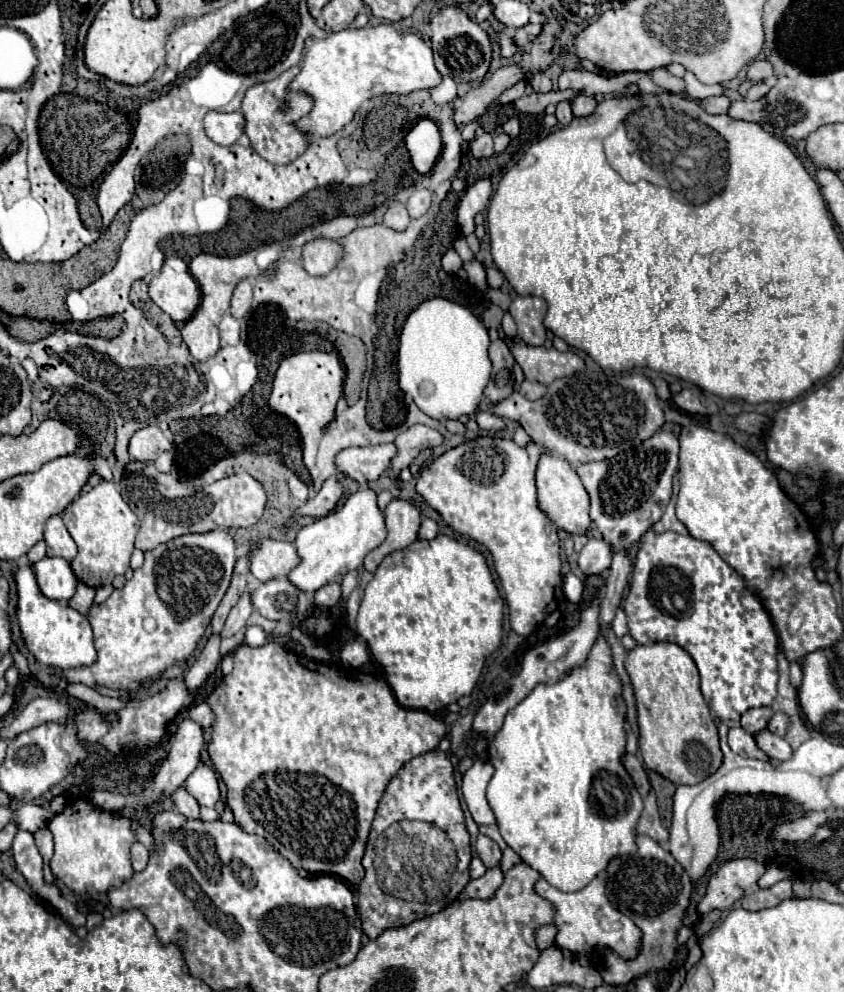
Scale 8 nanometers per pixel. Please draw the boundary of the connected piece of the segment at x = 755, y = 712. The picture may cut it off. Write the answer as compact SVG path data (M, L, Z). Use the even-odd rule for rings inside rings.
M771 707L749 709L749 711L741 717L741 727L743 727L747 733L755 735L755 733L759 733L759 731L767 725L767 721L769 721L771 717L773 717L773 709L771 709Z

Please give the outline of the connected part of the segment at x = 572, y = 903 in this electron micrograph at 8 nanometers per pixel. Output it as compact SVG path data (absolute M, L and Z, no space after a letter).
M597 875L585 889L575 891L575 893L563 893L563 891L551 887L541 877L535 883L535 891L543 899L551 901L551 905L555 909L553 925L557 927L555 945L559 949L567 949L567 951L575 953L575 957L583 957L583 955L591 955L591 953L603 955L603 951L607 949L607 951L617 953L623 959L635 959L641 953L643 933L629 917L609 903L609 899L605 895L605 885L607 885L607 879L603 875Z

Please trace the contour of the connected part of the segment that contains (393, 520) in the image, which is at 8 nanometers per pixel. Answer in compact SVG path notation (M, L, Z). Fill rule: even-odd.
M395 499L385 507L385 525L387 525L387 539L367 553L363 561L363 569L375 573L379 563L393 551L405 549L417 539L417 531L421 525L421 515L415 505L403 499Z

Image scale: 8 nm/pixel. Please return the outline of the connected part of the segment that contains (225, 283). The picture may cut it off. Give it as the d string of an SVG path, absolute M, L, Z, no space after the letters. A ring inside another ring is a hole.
M257 251L241 253L237 257L217 257L217 255L205 255L205 253L201 253L201 255L197 255L191 261L189 271L195 277L195 281L199 283L199 287L201 287L201 305L199 305L195 317L191 317L185 323L185 327L183 327L183 341L187 343L191 355L197 361L207 361L209 357L213 357L217 353L217 349L219 349L217 325L219 325L223 313L229 309L229 301L231 301L235 285L241 279L247 279L247 277L257 277L257 275L273 277L275 275L275 263L271 263L265 269L259 269L257 263L255 263L255 255L257 255Z

